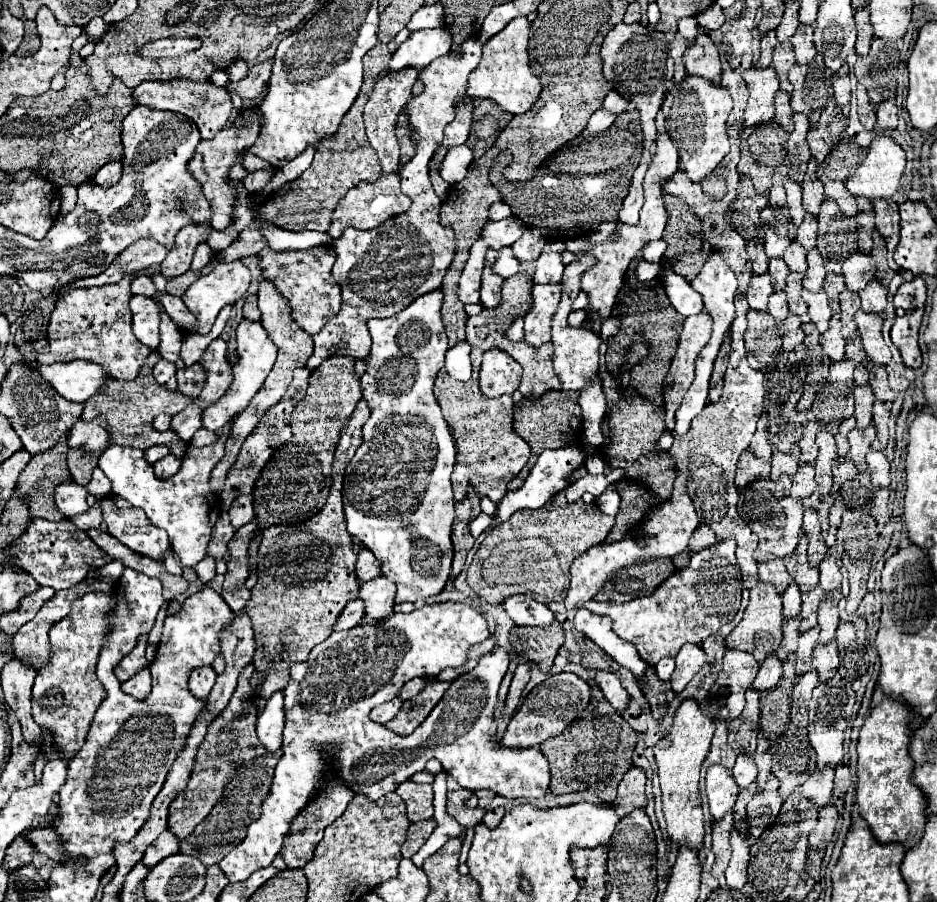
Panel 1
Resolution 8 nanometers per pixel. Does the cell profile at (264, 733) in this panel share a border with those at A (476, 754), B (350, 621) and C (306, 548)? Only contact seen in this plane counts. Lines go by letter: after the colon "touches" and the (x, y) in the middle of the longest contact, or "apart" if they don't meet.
A: touches (284, 717)
B: apart
C: touches (272, 693)

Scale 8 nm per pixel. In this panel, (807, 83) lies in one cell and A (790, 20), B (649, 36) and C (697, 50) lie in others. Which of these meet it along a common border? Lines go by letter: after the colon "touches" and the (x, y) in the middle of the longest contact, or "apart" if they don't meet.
A: apart
B: apart
C: apart

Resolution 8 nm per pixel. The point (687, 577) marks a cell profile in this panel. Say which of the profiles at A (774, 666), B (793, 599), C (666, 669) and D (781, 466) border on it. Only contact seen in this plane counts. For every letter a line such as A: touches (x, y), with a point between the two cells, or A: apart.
A: apart
B: apart
C: touches (662, 659)
D: apart

